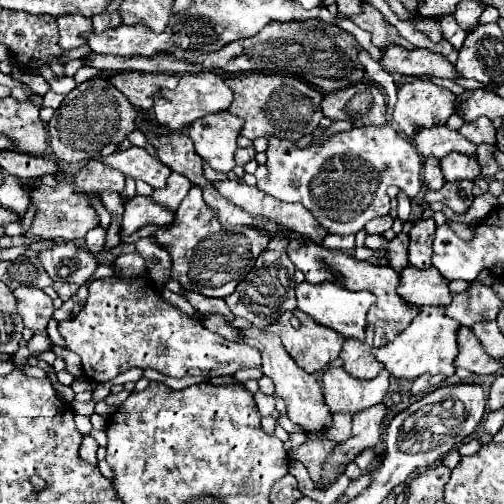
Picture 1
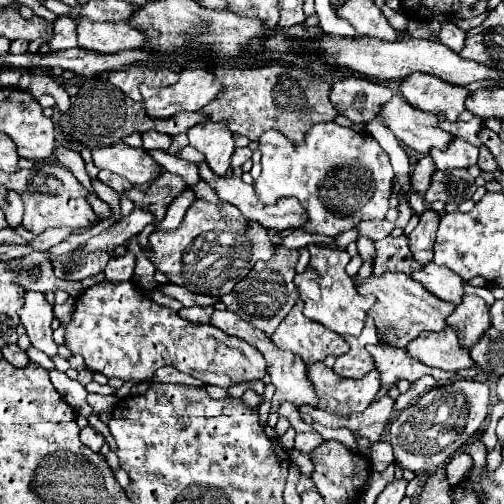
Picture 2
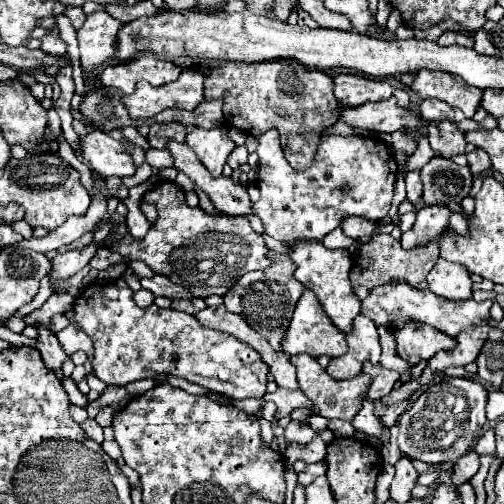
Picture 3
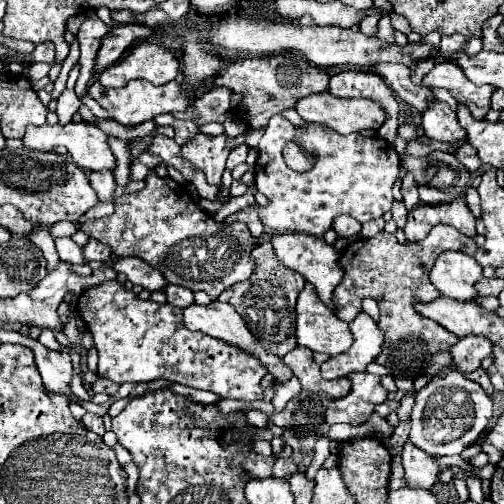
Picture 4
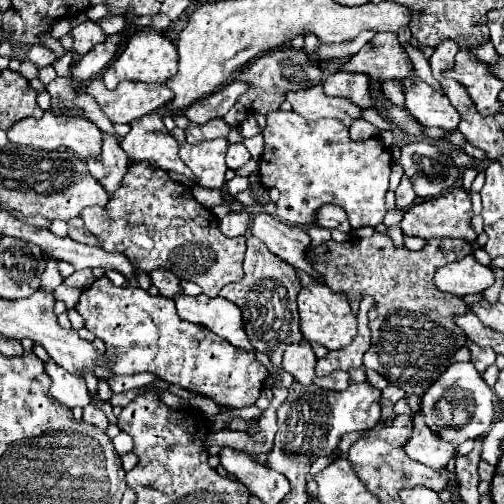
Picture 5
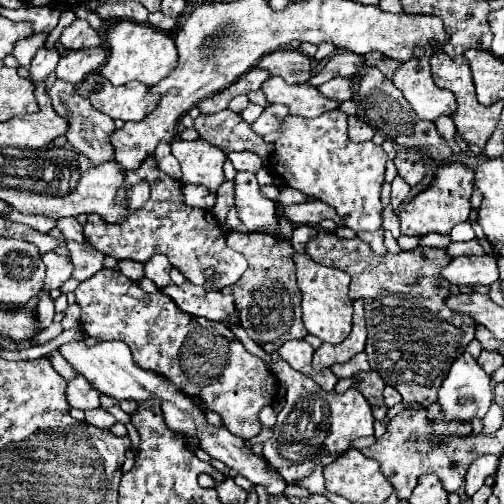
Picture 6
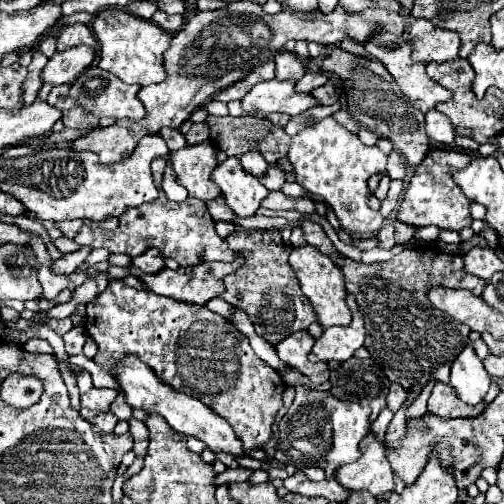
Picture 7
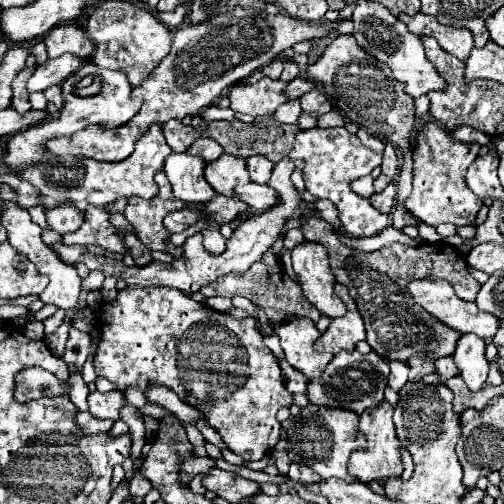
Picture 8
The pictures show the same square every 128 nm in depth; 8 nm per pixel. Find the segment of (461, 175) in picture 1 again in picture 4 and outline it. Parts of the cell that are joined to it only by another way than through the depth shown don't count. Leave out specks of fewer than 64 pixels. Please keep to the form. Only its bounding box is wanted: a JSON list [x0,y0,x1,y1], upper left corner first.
[422,100,466,142]

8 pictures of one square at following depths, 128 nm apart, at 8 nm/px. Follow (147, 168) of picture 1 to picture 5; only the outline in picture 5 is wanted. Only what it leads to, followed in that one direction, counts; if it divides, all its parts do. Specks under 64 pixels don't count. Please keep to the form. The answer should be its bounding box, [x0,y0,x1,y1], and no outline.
[6,110,102,158]

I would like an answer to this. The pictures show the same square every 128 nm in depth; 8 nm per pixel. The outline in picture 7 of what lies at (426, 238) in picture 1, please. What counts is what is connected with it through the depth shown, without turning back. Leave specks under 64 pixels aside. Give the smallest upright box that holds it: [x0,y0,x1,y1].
[396,148,472,230]

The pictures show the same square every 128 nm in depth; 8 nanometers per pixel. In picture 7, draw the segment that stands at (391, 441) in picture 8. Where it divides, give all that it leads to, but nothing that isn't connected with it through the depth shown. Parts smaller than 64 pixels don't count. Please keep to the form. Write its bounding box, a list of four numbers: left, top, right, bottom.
[336,432,394,498]

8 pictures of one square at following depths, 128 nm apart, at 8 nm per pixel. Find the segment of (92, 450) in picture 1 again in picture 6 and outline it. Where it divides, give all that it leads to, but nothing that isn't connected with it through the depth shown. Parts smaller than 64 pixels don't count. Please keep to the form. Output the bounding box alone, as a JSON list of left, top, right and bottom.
[86,408,116,430]

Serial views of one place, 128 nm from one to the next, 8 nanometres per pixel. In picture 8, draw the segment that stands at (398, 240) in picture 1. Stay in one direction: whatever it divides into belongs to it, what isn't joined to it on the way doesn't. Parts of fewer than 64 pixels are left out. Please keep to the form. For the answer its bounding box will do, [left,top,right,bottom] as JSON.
[302,218,478,360]

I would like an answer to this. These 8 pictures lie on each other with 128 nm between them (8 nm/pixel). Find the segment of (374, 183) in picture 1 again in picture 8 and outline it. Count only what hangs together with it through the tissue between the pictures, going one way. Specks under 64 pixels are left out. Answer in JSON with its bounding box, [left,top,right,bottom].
[288,128,388,238]

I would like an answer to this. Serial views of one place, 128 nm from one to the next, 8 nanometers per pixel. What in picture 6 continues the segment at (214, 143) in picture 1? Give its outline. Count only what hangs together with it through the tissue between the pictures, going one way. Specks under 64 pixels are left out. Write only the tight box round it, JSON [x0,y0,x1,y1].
[172,104,288,194]

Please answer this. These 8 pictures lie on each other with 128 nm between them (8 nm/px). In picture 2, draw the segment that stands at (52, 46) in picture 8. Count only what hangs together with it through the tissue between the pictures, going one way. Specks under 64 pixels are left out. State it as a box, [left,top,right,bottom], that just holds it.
[78,18,146,54]

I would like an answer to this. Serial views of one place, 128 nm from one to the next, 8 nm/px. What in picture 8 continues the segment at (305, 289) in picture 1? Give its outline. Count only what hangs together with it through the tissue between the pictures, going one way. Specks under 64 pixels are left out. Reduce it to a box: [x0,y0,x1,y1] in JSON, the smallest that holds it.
[204,152,250,196]

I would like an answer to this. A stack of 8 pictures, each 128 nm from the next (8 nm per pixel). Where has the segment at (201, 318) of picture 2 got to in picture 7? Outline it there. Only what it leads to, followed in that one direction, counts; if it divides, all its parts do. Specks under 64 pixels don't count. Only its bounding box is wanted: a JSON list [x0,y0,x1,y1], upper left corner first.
[132,248,164,274]

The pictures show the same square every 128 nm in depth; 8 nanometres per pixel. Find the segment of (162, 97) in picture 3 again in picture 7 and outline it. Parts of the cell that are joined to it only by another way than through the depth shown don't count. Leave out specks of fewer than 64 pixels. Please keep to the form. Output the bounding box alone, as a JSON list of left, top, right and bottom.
[70,66,144,122]

